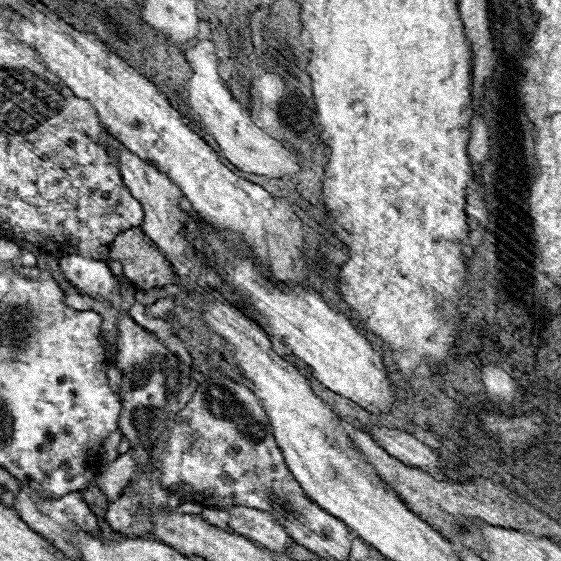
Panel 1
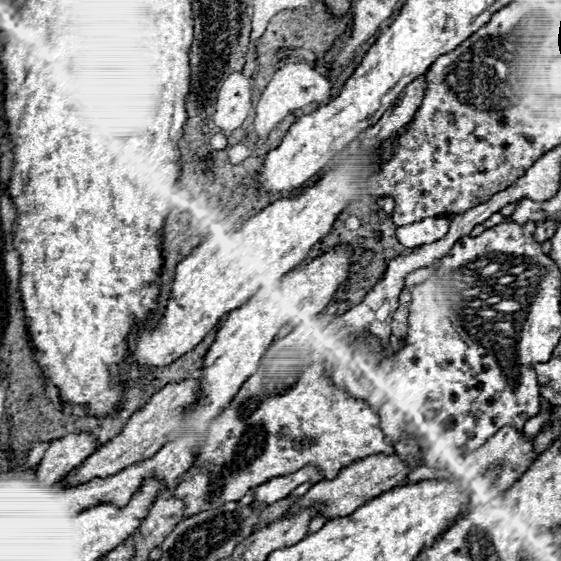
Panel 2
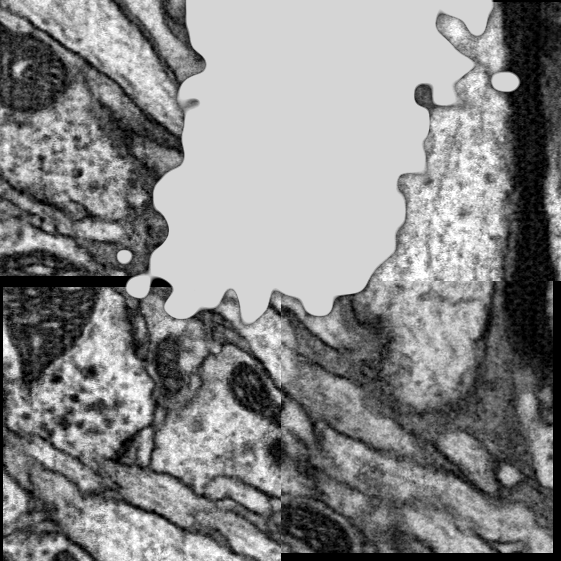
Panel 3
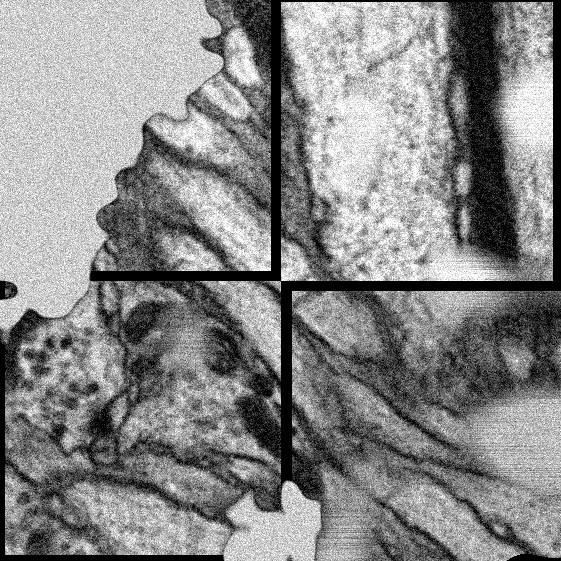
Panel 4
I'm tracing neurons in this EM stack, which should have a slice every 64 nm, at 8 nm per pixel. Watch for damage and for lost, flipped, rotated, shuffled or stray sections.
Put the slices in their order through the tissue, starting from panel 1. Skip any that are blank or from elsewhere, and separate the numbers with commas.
1, 4, 2, 3

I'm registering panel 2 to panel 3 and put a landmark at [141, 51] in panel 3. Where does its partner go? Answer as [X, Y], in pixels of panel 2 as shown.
[379, 56]

